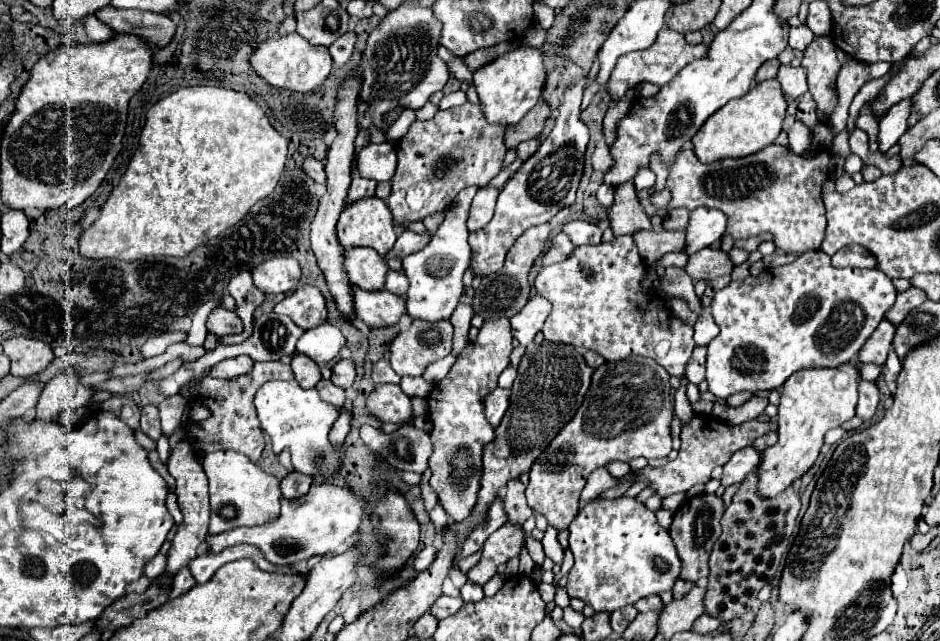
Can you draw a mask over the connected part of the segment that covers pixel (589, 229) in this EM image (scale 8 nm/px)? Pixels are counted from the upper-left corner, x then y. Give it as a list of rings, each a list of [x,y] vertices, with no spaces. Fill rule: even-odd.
[[[571,220],[567,224],[561,226],[561,232],[569,236],[569,240],[575,246],[583,246],[583,244],[599,244],[601,242],[601,230],[585,220]]]

